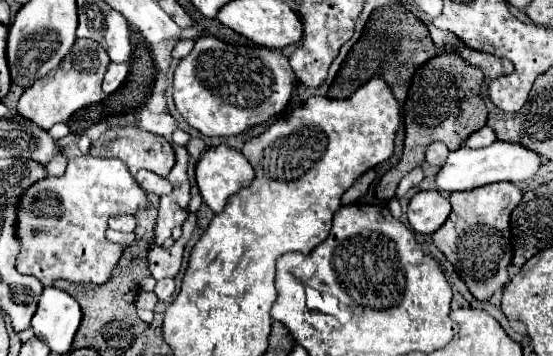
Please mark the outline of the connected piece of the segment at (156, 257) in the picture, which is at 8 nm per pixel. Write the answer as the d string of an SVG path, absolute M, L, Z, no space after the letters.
M192 212L188 216L188 220L182 226L182 236L170 248L164 248L164 246L154 247L148 252L148 268L156 280L174 278L178 274L180 264L182 264L180 250L186 248L190 236L194 232L194 226L196 226L196 212Z

